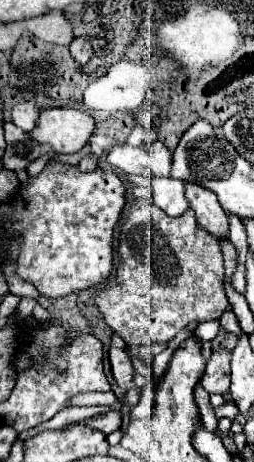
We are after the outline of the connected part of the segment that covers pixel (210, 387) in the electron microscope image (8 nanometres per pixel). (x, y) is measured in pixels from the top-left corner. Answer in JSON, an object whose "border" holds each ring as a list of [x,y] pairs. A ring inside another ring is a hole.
{"border":[[[213,352],[213,356],[207,360],[205,376],[201,380],[201,386],[209,394],[225,394],[229,390],[229,362],[231,356],[227,352]]]}

